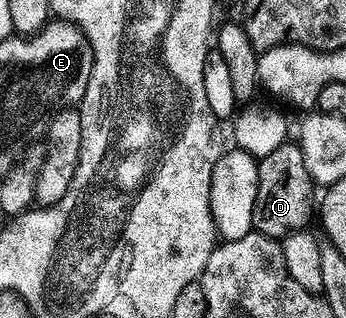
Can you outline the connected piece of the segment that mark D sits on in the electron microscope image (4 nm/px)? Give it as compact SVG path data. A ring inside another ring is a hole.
M286 140L269 155L258 159L258 165L259 179L252 216L254 233L282 240L285 235L304 229L311 214L313 216L313 206L311 210L313 183L309 176L309 168L305 168L305 156L299 145Z

